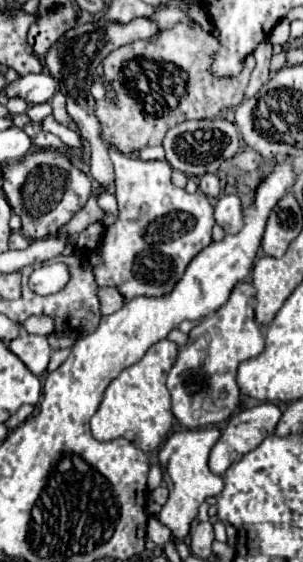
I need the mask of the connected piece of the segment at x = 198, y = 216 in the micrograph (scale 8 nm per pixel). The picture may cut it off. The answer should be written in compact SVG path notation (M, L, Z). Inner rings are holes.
M109 147L109 157L115 167L115 195L119 203L119 219L105 229L101 253L103 263L95 267L95 279L101 287L117 287L127 301L139 295L167 295L181 279L191 259L211 243L211 227L215 225L213 205L201 191L187 193L185 189L175 187L171 183L171 165L167 161L141 161L131 155L123 155L115 147Z

